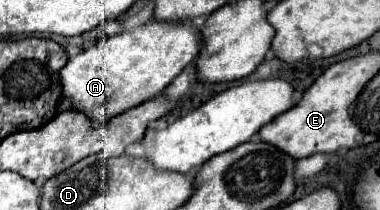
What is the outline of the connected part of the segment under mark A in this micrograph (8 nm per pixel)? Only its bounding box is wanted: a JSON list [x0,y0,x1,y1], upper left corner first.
[60,21,200,125]

